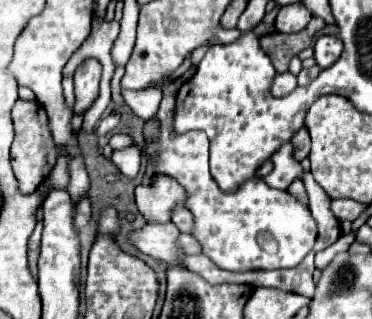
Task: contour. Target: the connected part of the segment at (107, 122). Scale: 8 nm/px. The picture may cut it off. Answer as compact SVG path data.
M110 114L109 116L102 118L99 126L95 130L97 136L106 134L107 132L112 131L120 122L121 116L118 114Z

